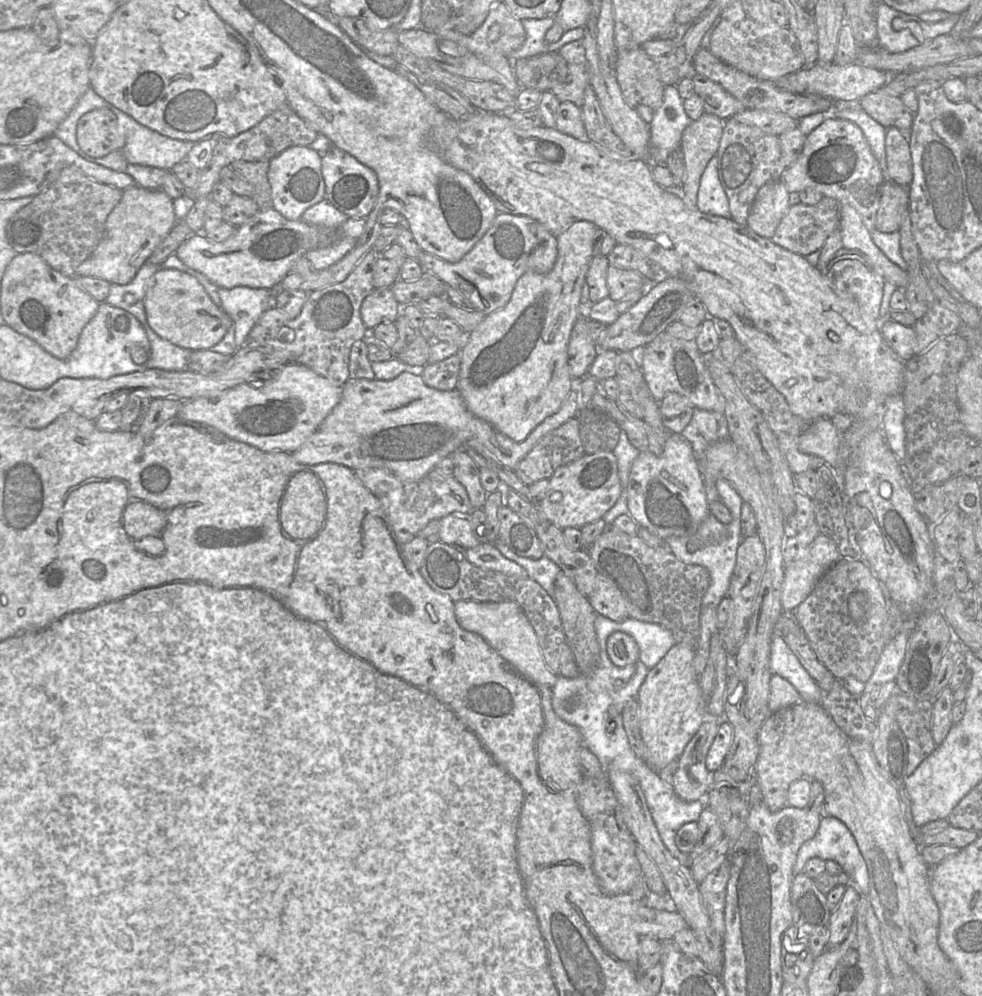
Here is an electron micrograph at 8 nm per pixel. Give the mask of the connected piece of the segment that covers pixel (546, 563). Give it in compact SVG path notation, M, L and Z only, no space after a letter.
M496 539L493 544L506 558L523 567L531 579L538 582L550 595L552 595L552 584L556 576L562 572L557 564L545 556L538 559L518 556L499 539Z

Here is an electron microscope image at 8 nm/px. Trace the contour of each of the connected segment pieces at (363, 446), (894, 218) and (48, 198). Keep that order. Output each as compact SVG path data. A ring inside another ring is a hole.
M403 372L391 380L351 379L343 387L339 403L318 429L291 455L296 462L304 465L335 463L353 470L381 468L392 471L402 480L418 481L434 470L444 458L461 447L469 447L491 465L504 466L515 473L518 463L545 435L587 408L587 404L577 405L577 392L573 386L556 413L541 422L527 438L515 441L469 411L458 389L441 391L431 388L424 383L421 375Z
M892 181L884 182L875 227L881 232L898 232L908 214L910 193L908 186Z
M68 166L50 187L33 196L29 204L9 219L6 226L8 243L18 255L37 254L53 269L66 276L75 276L76 268L93 253L102 240L107 217L121 200L122 194L123 190L96 182L76 166Z

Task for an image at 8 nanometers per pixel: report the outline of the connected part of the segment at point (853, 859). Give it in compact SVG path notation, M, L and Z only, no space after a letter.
M823 816L816 834L800 847L794 864L794 873L803 873L806 863L813 857L837 862L842 866L844 872L851 877L852 884L854 884L860 895L869 892L870 879L866 861L861 854L853 834L839 819Z

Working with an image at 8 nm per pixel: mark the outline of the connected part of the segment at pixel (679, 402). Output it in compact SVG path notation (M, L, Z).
M670 392L659 401L662 423L670 433L681 433L689 424L696 408L683 395Z

